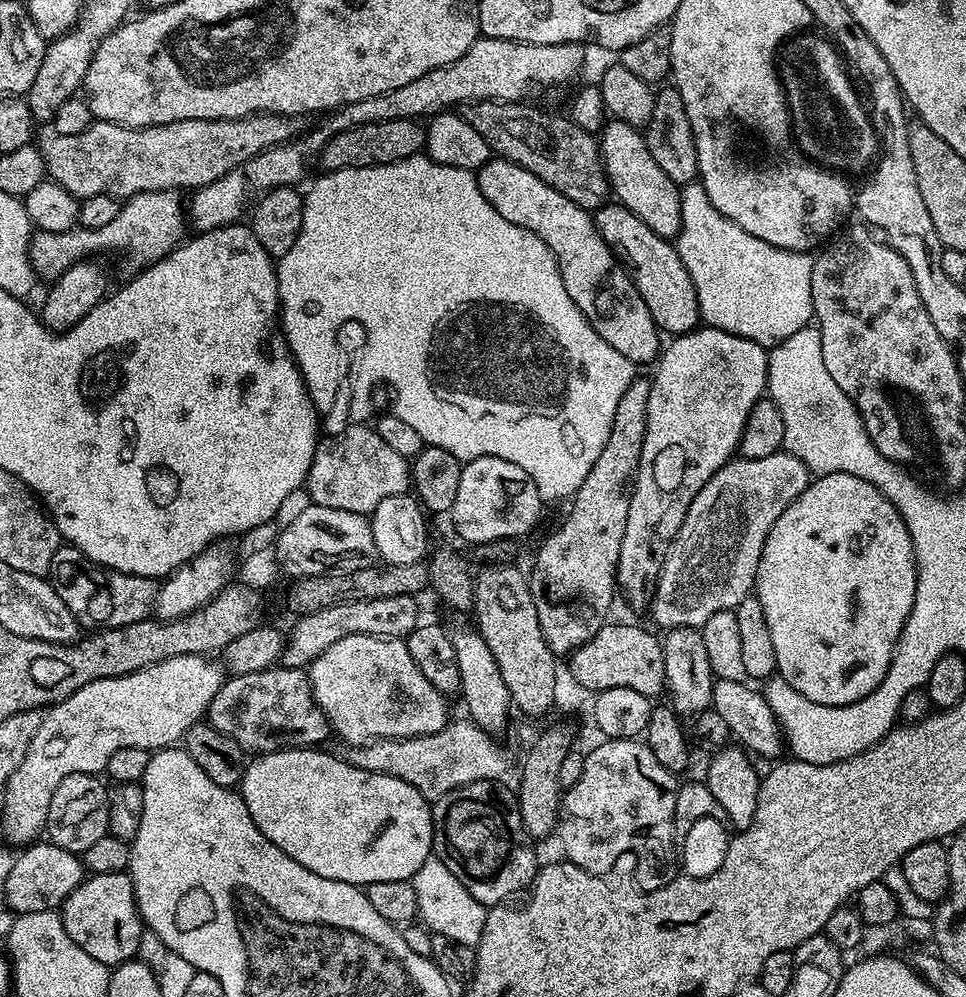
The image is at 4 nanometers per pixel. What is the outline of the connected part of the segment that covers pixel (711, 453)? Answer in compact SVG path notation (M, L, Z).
M697 326L691 332L683 332L681 336L669 339L666 347L661 351L655 361L654 369L656 373L650 376L652 385L650 386L650 402L646 402L646 438L642 442L642 462L638 462L638 474L632 484L632 497L630 498L630 510L626 518L626 534L622 534L620 543L620 557L616 563L616 582L619 591L624 591L624 596L628 599L628 604L632 608L647 609L652 603L653 592L656 589L656 579L662 570L664 555L668 553L668 547L672 544L672 539L678 534L682 522L686 518L686 510L690 510L690 502L714 478L714 474L723 464L737 455L740 439L744 436L744 427L750 418L750 410L765 395L768 387L768 355L765 345L754 342L750 338L742 338L722 330L719 326Z

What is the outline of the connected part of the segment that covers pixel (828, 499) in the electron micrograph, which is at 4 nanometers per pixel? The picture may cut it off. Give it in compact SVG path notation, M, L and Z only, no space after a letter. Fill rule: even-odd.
M845 472L816 476L809 483L808 488L802 490L802 494L798 494L798 498L794 498L794 502L790 502L790 506L786 506L786 510L782 510L782 518L778 518L778 522L774 522L774 526L770 526L770 534L766 534L766 546L762 546L762 558L758 562L756 587L754 589L754 595L758 598L758 602L762 602L762 610L766 613L766 626L770 626L770 638L774 642L774 658L776 659L776 672L779 679L785 680L791 688L798 690L798 694L802 694L802 698L810 698L810 702L818 702L822 706L846 706L847 704L853 704L862 698L866 698L866 694L873 692L878 686L878 682L882 682L882 678L888 673L888 667L892 661L898 638L902 634L902 626L906 626L906 618L910 618L910 610L914 606L915 593L916 556L914 555L914 546L910 538L910 530L906 530L906 522L902 522L898 510L890 502L890 498L886 498L886 494L882 494L882 490L878 490L870 482L866 482L862 478L854 478L854 474L846 474Z

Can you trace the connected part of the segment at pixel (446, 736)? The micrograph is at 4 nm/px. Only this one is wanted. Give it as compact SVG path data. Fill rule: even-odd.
M467 718L461 720L453 719L441 732L435 732L429 736L415 736L414 738L398 738L397 740L369 740L367 744L357 744L355 746L345 747L345 752L342 752L343 759L348 760L354 766L358 766L362 770L370 770L374 774L390 774L390 778L402 778L402 782L406 782L410 786L414 786L414 790L418 790L418 794L422 794L425 800L434 802L438 798L442 798L442 794L450 794L450 790L466 786L470 782L478 782L479 780L495 780L499 781L500 776L504 776L508 772L508 756L500 749L500 744L493 733L487 732L485 728L480 728L477 724L472 723Z

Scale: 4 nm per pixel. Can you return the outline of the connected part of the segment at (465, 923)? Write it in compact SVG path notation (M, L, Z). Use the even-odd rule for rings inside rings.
M429 858L418 866L418 870L412 876L410 883L413 886L414 894L417 896L417 906L419 908L419 919L424 927L431 933L446 934L446 938L454 938L454 942L471 944L473 946L480 943L482 930L486 926L488 908L450 870L440 858Z

